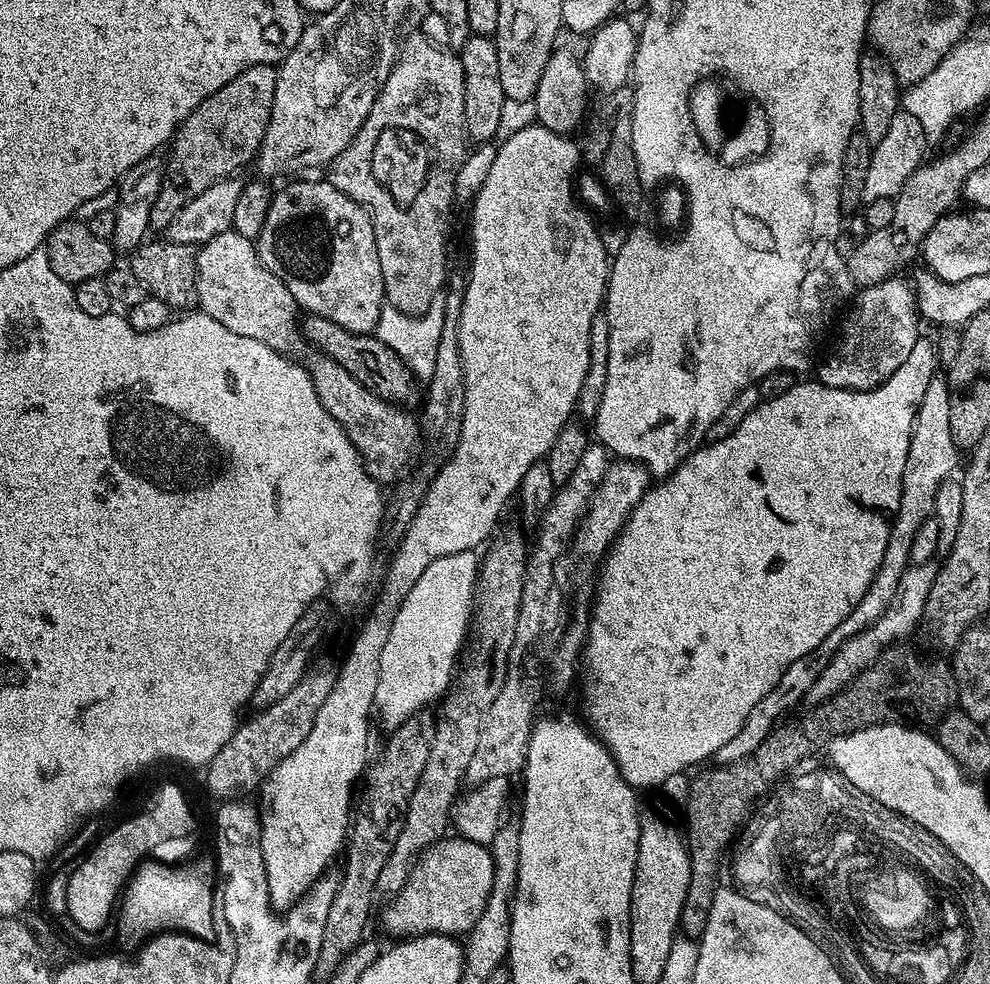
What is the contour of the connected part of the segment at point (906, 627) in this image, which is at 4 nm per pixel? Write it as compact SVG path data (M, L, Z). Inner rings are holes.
M932 562L917 563L915 566L905 568L898 582L898 590L888 609L869 628L849 635L852 637L833 654L832 661L828 660L823 665L820 675L806 695L808 700L813 700L813 705L817 706L832 699L837 694L832 686L842 685L842 682L846 682L846 678L855 680L854 670L862 670L862 666L866 666L866 660L871 664L875 663L885 651L902 641L900 639L903 636L910 635L915 628L917 631L918 625L924 619L924 607L928 601L930 586L934 586L936 570L937 565Z

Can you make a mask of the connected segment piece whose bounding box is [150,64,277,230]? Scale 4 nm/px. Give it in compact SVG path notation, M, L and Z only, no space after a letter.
M259 64L242 70L222 90L214 90L180 125L171 141L172 157L166 160L166 179L154 206L150 210L153 229L167 229L170 221L202 190L214 182L227 180L243 164L253 163L270 122L274 106L277 69L271 64Z

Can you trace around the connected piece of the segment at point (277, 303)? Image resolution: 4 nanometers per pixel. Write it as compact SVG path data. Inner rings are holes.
M237 230L218 234L196 252L196 298L203 315L214 318L242 334L254 338L275 352L292 354L295 348L306 344L302 335L302 324L296 321L298 305L286 286L260 261L260 253L250 239Z

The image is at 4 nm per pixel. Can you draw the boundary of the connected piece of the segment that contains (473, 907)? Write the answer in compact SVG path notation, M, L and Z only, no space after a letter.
M463 838L455 839L438 840L416 857L412 868L408 871L408 876L405 877L399 891L395 893L396 900L390 901L380 916L381 926L390 935L396 936L392 938L411 938L429 934L455 937L456 932L467 934L478 922L478 918L490 898L490 890L494 882L492 854L483 844Z

